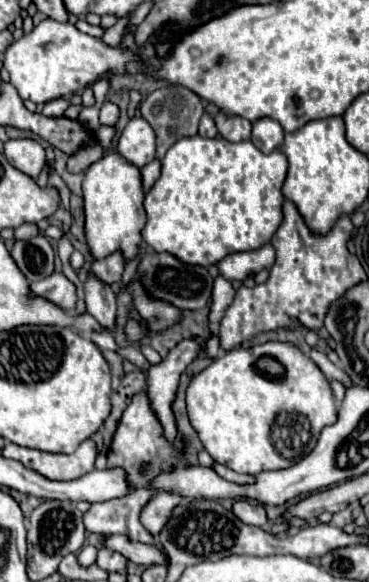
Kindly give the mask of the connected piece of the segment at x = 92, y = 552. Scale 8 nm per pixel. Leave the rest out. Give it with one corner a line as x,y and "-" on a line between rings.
84,546
78,554
78,560
80,560
82,566
90,566
92,562
96,562
96,554
98,554
96,546

